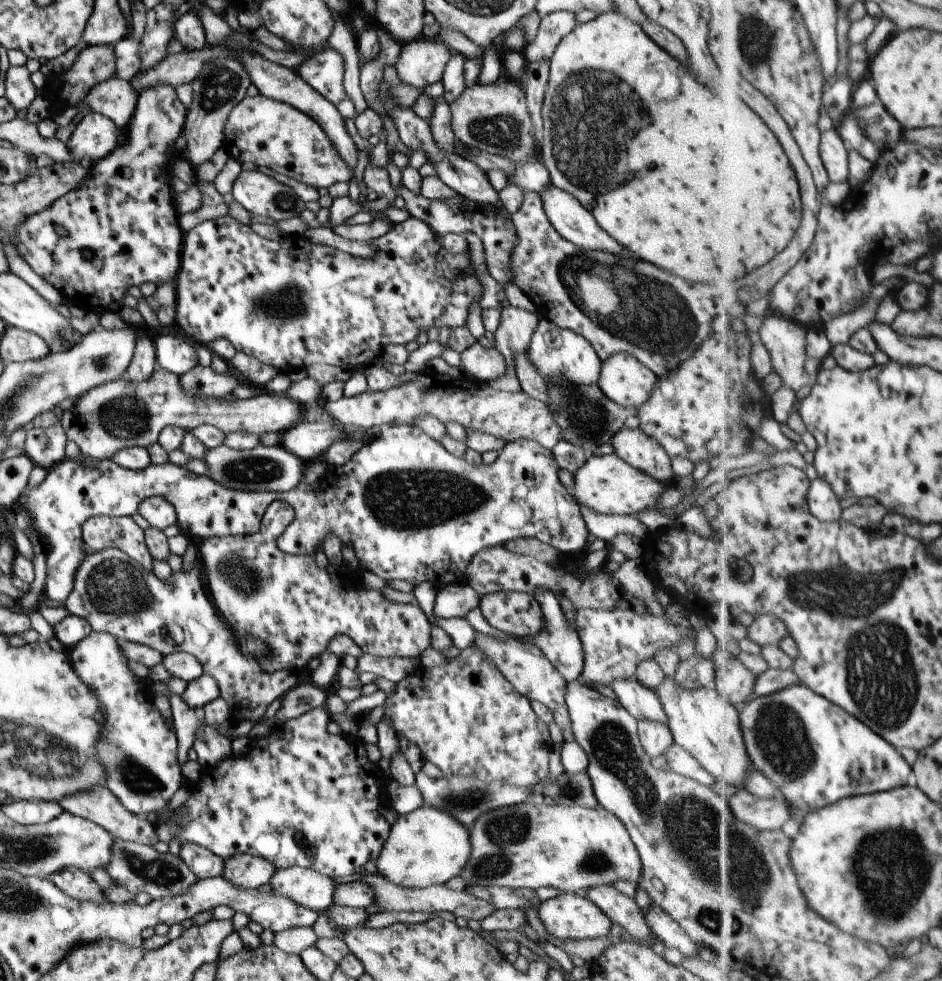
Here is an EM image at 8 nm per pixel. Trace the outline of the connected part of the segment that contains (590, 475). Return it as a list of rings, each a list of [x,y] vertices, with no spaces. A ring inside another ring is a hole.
[[[615,453],[593,455],[573,473],[573,500],[579,507],[585,507],[602,515],[637,516],[645,509],[653,509],[656,501],[665,492],[668,483],[660,483],[629,466]]]

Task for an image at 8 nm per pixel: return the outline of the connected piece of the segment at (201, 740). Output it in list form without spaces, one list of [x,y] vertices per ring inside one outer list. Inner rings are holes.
[[[201,725],[194,736],[194,750],[198,754],[198,763],[201,766],[216,767],[227,757],[234,756],[231,748],[232,740],[221,736],[216,728],[210,725]]]

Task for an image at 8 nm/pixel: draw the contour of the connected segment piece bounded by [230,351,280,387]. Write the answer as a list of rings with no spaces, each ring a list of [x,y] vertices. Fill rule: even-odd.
[[[237,352],[230,361],[230,369],[238,375],[245,384],[253,387],[266,386],[280,372],[272,366],[263,364],[260,360],[244,352]]]

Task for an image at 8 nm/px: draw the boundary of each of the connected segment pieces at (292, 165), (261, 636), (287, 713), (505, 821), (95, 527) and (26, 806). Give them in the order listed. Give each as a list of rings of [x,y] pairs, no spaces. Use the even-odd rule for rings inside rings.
[[[245,97],[228,114],[224,135],[221,148],[229,158],[239,163],[265,166],[317,190],[328,189],[336,182],[349,183],[354,177],[352,169],[340,159],[325,131],[310,116],[271,97]]]
[[[258,532],[254,535],[245,536],[233,536],[229,535],[226,537],[213,537],[210,539],[204,539],[197,541],[198,549],[198,562],[202,566],[204,571],[204,582],[208,589],[213,606],[217,609],[221,617],[225,622],[235,630],[239,635],[251,635],[256,639],[262,640],[270,649],[271,652],[265,655],[262,659],[259,659],[261,668],[263,671],[280,671],[288,670],[296,674],[302,674],[308,672],[309,661],[317,658],[327,650],[330,641],[338,635],[346,635],[350,637],[363,653],[369,653],[376,657],[383,658],[420,658],[422,651],[428,646],[431,646],[431,629],[433,628],[426,617],[426,614],[422,612],[417,604],[393,604],[390,600],[384,598],[381,591],[376,589],[363,590],[360,585],[352,583],[350,579],[345,581],[334,582],[327,567],[320,567],[315,560],[314,555],[288,555],[287,553],[281,552],[276,548],[277,544],[274,544],[274,538],[270,532]]]
[[[311,682],[300,683],[281,698],[282,705],[275,718],[284,723],[299,718],[314,708],[325,707],[327,696]]]
[[[525,801],[524,803],[504,806],[486,812],[476,820],[475,826],[470,832],[472,851],[470,860],[464,868],[464,871],[461,873],[461,877],[467,881],[469,885],[474,887],[503,887],[512,888],[512,890],[531,889],[532,891],[535,891],[540,887],[554,887],[556,890],[560,890],[560,892],[563,893],[578,893],[584,895],[592,888],[600,886],[613,887],[613,884],[620,881],[638,883],[638,880],[640,880],[640,876],[642,875],[643,865],[626,826],[614,814],[611,814],[610,811],[604,809],[601,805],[596,806],[595,808],[589,808],[583,805],[560,805],[553,802],[545,802],[536,805],[532,801]]]
[[[91,517],[84,522],[82,535],[84,543],[95,552],[119,549],[153,573],[154,559],[145,544],[145,530],[132,517]]]
[[[38,799],[16,800],[12,804],[1,805],[1,807],[6,816],[20,825],[47,824],[64,812],[56,801]]]

